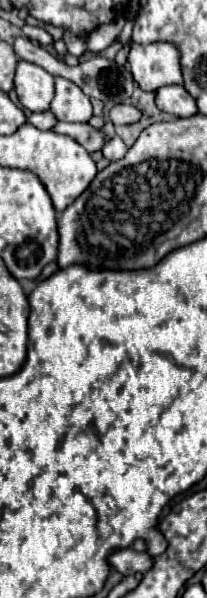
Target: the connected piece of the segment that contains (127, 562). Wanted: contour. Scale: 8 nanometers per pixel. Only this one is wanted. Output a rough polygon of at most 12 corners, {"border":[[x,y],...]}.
{"border":[[132,547],[116,551],[110,563],[122,575],[146,573],[154,557]]}

